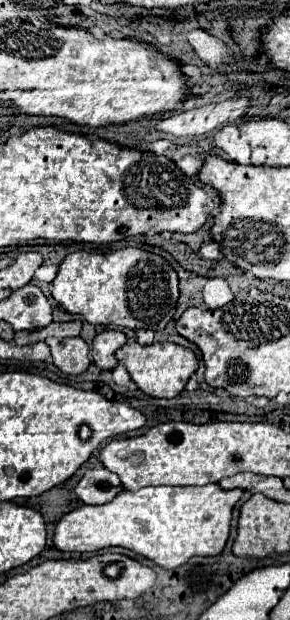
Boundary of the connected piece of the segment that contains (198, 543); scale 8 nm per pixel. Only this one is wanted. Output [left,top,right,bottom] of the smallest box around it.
[55,486,241,570]

